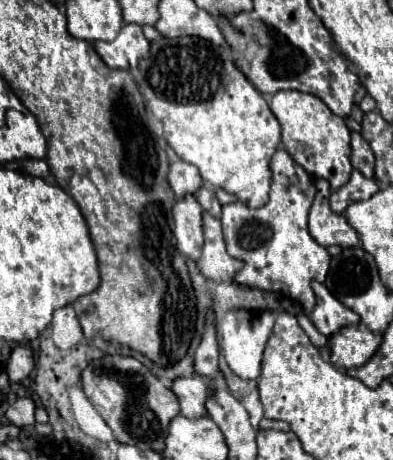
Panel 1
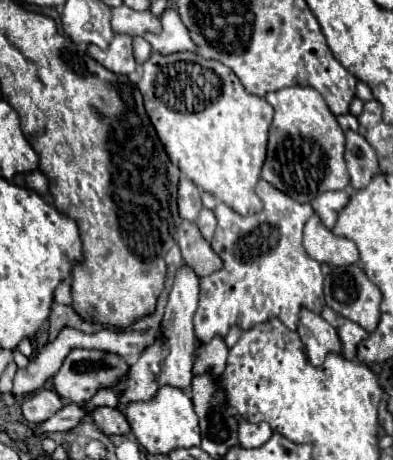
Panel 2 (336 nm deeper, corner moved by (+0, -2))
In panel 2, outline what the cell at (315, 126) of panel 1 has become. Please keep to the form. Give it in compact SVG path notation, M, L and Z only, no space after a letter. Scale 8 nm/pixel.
M290 86L270 92L266 100L274 108L274 120L270 124L262 180L296 202L310 202L328 190L348 190L350 176L344 162L344 132L324 98L314 88Z

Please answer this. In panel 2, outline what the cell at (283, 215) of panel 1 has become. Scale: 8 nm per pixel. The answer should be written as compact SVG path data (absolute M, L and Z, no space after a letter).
M260 180L256 186L264 208L254 216L240 216L226 204L214 208L218 220L212 250L222 258L224 268L200 278L200 304L194 314L194 332L198 342L208 342L214 336L226 338L232 326L240 330L278 318L288 330L296 330L298 312L308 308L322 312L322 272L320 264L312 260L302 246L302 228L314 214L310 204L300 204Z

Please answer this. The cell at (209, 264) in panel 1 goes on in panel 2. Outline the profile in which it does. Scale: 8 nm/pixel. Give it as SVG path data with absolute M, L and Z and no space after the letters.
M184 220L176 230L176 242L180 246L184 264L190 266L196 276L208 276L222 268L222 260L212 250L212 246L202 238L196 224Z

